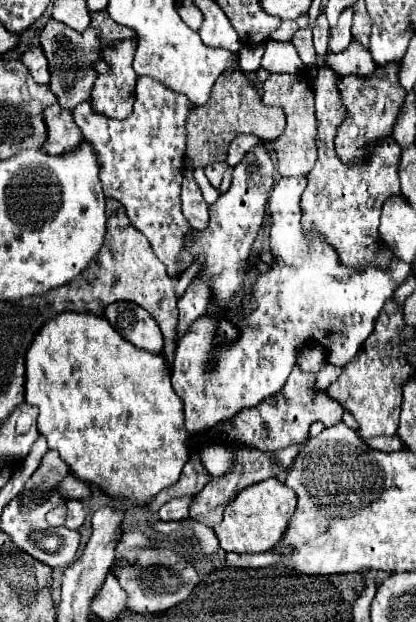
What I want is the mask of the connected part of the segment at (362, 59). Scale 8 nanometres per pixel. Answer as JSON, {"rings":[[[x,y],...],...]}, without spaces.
{"rings":[[[352,41],[348,45],[348,49],[344,49],[342,53],[328,53],[324,59],[324,65],[332,71],[336,71],[336,75],[360,75],[360,77],[368,77],[374,69],[376,63],[372,61],[368,49],[364,49],[358,41]]]}

